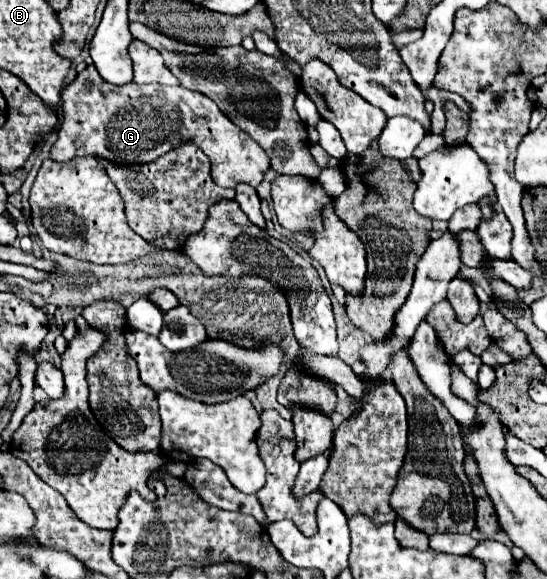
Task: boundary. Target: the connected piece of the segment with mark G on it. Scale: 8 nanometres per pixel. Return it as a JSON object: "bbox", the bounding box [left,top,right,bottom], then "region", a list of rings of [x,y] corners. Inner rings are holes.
{"bbox":[52,64,270,188],"region":[[[90,64],[76,80],[62,90],[64,124],[52,146],[52,160],[66,162],[76,156],[100,156],[118,164],[154,162],[168,150],[192,142],[210,158],[212,178],[218,186],[234,188],[240,182],[258,186],[270,168],[264,148],[232,124],[220,108],[204,94],[162,84],[124,84],[114,86],[100,78]]]}

